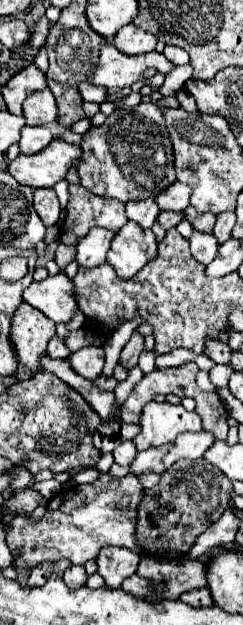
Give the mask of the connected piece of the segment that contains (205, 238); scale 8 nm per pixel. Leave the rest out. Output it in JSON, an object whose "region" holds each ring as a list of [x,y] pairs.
{"region":[[[194,232],[192,238],[190,238],[190,252],[204,266],[216,256],[216,248],[218,248],[218,242],[216,242],[216,238],[212,234]]]}

